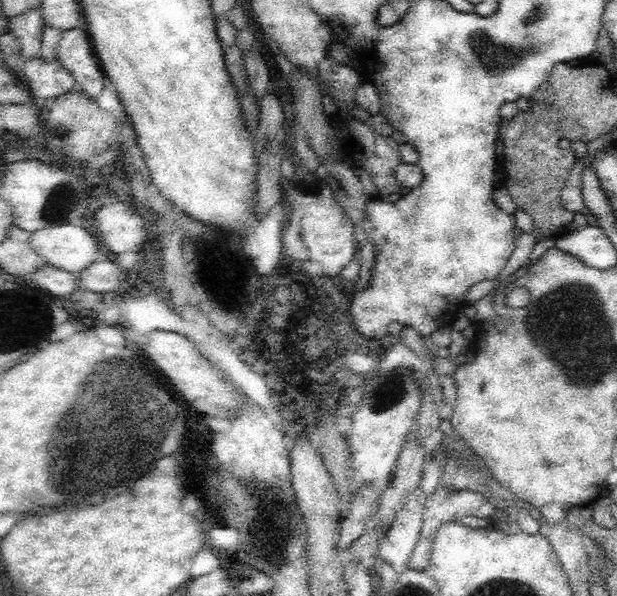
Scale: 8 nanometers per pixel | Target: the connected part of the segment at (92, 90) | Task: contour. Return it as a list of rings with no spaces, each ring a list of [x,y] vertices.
[[[85,26],[63,32],[57,60],[75,76],[81,92],[97,102],[105,88],[105,72],[95,56],[95,48]]]

